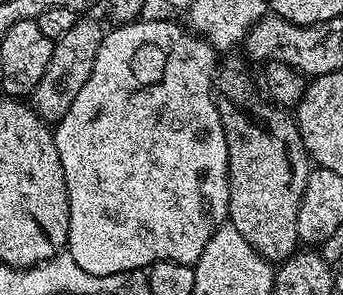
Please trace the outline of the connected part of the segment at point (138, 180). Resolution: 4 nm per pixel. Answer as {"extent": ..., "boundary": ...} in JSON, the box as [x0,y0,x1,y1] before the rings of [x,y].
{"extent":[55,21,229,275],"boundary":[[[134,21],[124,25],[114,26],[113,32],[106,34],[101,40],[101,48],[95,57],[95,69],[91,69],[91,77],[87,77],[87,85],[83,85],[83,89],[79,89],[79,97],[75,97],[75,101],[71,104],[71,109],[67,109],[67,113],[62,117],[60,123],[55,127],[55,138],[57,148],[59,149],[59,161],[63,165],[63,177],[67,185],[67,193],[69,194],[69,242],[67,244],[67,253],[79,265],[79,269],[83,269],[92,275],[124,275],[126,273],[137,273],[137,270],[148,269],[154,263],[160,263],[163,259],[170,259],[176,263],[196,264],[200,259],[205,247],[209,243],[209,238],[213,236],[214,231],[226,222],[229,214],[229,201],[205,201],[211,187],[213,187],[213,179],[221,177],[221,173],[229,173],[229,158],[227,157],[227,143],[213,143],[215,145],[215,153],[209,157],[209,153],[205,153],[205,157],[201,157],[199,161],[199,145],[197,147],[185,147],[179,143],[173,145],[165,145],[161,129],[157,125],[157,115],[153,115],[153,103],[149,101],[153,97],[151,91],[151,83],[155,83],[155,75],[161,73],[163,63],[165,63],[165,55],[169,53],[181,53],[193,59],[215,59],[214,50],[211,44],[202,39],[200,35],[192,30],[183,28],[177,24],[177,21]]]}

